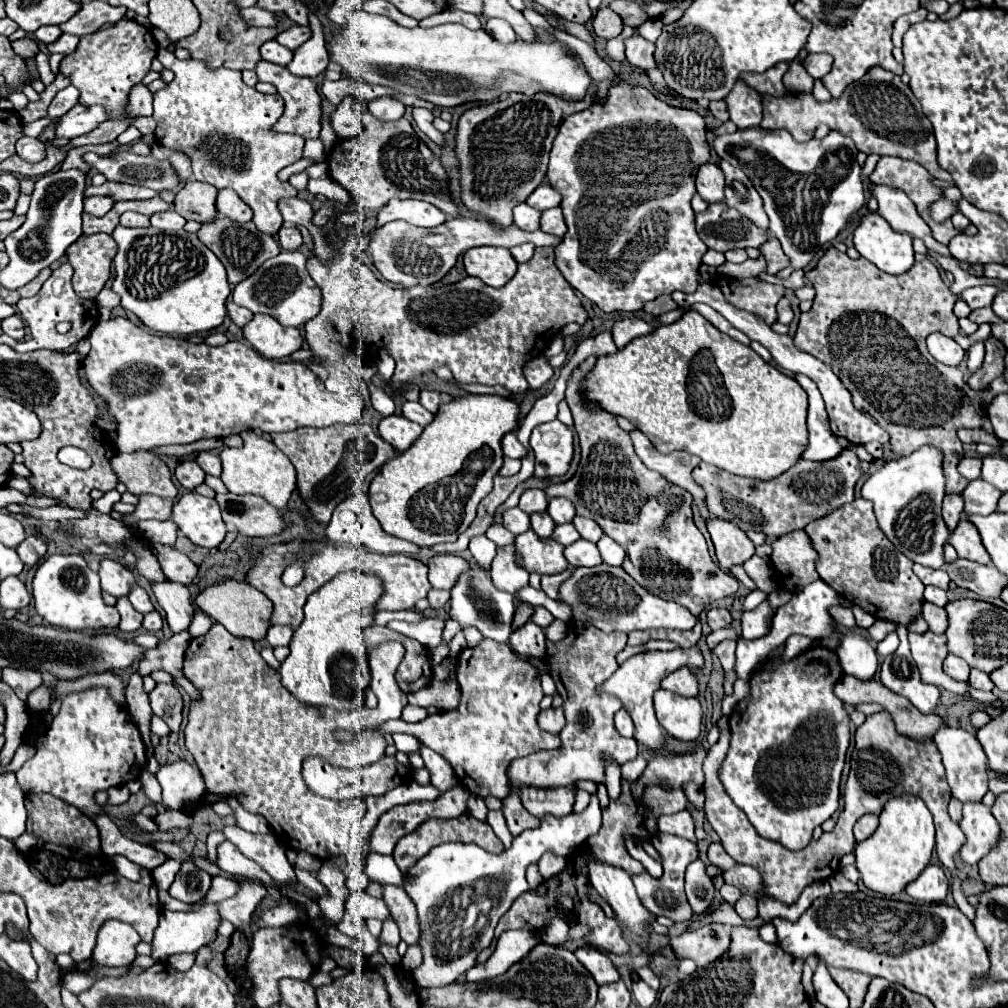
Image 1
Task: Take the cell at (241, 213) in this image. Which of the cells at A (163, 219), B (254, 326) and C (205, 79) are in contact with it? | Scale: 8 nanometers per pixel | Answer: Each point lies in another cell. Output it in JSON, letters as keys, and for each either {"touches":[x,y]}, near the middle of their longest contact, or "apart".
{"A":"apart","B":"apart","C":{"touches":[239,198]}}

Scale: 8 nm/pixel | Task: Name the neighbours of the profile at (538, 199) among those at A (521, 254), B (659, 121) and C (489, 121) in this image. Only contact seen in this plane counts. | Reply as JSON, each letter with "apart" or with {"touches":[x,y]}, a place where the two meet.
{"A":"apart","B":{"touches":[557,190]},"C":{"touches":[533,191]}}

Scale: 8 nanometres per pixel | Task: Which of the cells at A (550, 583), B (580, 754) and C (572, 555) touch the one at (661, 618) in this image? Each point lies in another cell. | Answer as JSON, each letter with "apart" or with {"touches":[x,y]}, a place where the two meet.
{"A":{"touches":[562,583]},"B":{"touches":[597,627]},"C":{"touches":[587,566]}}

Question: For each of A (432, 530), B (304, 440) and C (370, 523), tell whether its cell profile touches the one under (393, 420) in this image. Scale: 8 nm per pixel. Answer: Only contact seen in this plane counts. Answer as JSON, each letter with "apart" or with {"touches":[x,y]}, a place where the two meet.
{"A":{"touches":[413,442]},"B":{"touches":[388,443]},"C":"apart"}

